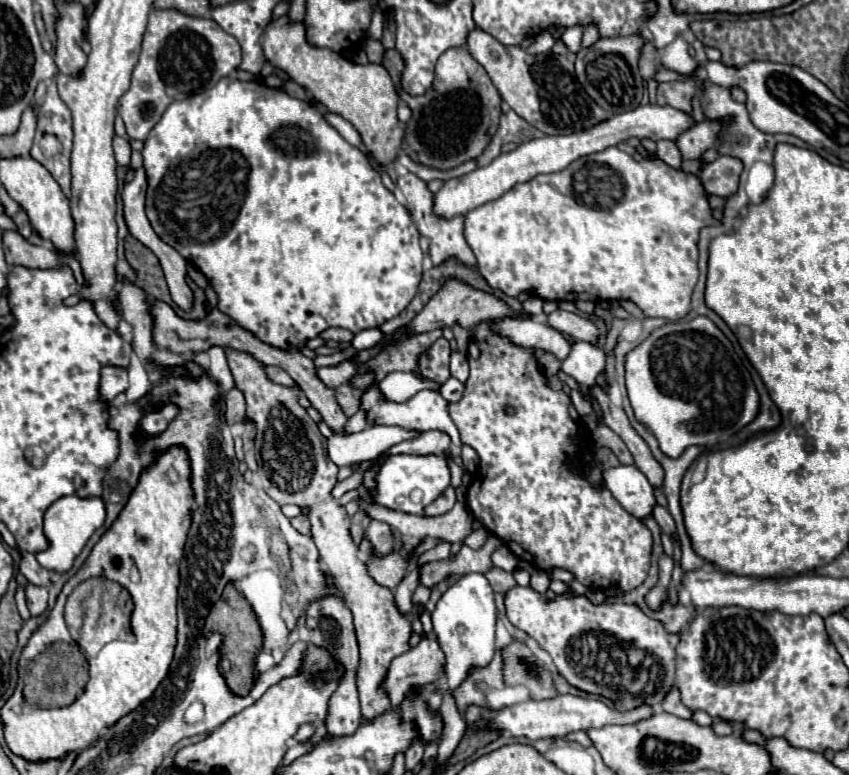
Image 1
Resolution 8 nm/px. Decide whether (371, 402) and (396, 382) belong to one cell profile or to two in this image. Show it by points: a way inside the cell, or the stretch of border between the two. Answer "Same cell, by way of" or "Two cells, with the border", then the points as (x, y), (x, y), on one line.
Two cells, with the border (378, 386), (382, 396), (394, 402), (408, 401), (413, 395), (425, 389), (438, 389)

